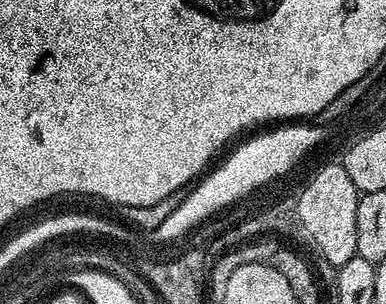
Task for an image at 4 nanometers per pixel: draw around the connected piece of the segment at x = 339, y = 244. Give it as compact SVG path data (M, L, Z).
M340 161L320 167L308 179L308 184L296 199L295 222L312 238L316 251L332 269L346 265L356 253L356 217L361 192L356 190L350 173Z

